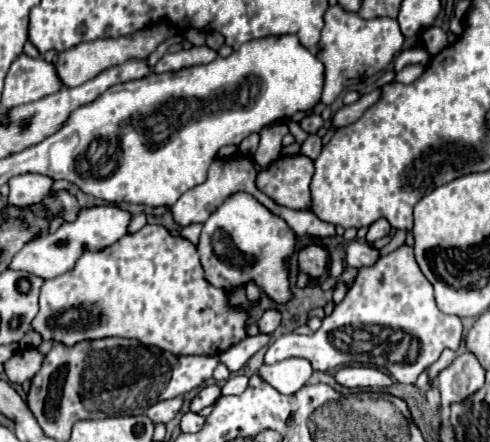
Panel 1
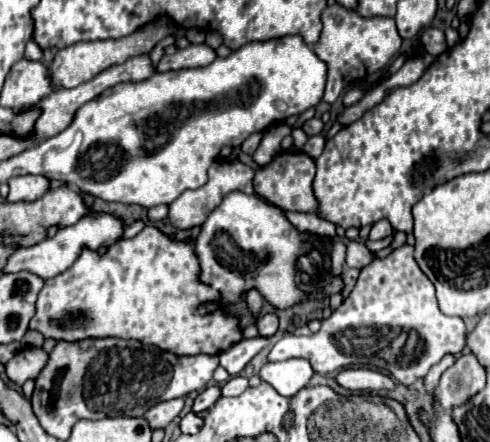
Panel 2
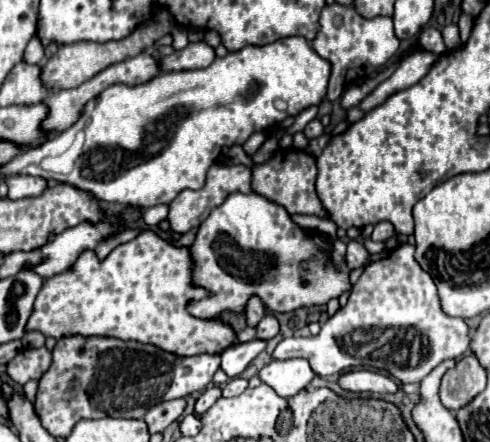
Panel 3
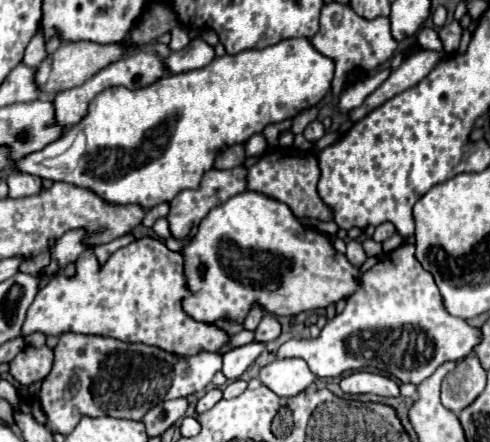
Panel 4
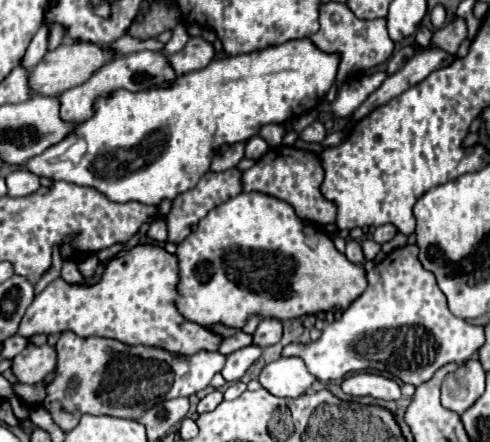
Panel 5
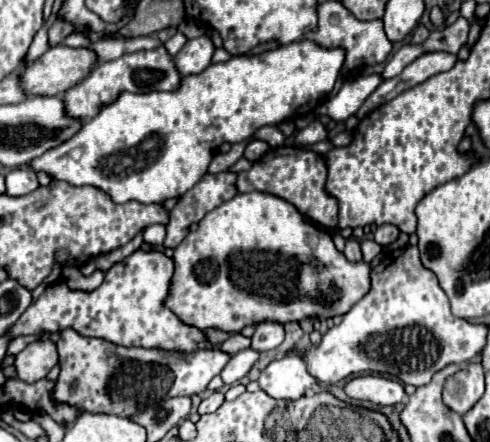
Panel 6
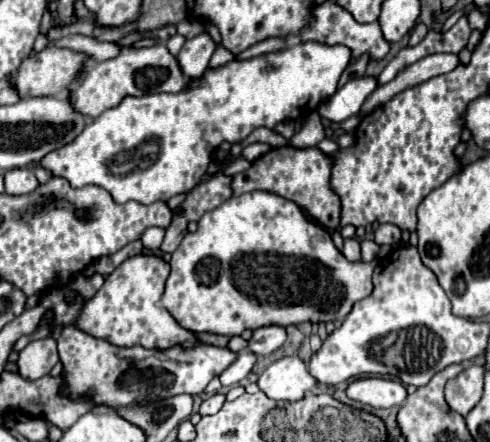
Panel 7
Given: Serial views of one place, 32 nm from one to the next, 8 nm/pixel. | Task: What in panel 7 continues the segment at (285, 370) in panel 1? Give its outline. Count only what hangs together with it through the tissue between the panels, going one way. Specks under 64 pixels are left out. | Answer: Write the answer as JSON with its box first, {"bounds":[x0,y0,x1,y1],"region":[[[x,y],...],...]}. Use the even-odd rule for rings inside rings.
{"bounds":[258,356,316,402],"region":[[[284,356],[276,360],[258,378],[258,388],[268,398],[284,402],[296,402],[304,398],[304,394],[314,386],[316,380],[298,356]]]}

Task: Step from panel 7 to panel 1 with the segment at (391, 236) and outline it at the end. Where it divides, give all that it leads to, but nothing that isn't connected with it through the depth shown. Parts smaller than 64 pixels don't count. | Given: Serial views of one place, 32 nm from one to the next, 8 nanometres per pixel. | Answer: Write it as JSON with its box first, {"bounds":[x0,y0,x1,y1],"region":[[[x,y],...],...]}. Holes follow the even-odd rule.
{"bounds":[366,218,392,242],"region":[[[380,218],[380,220],[376,220],[376,222],[370,226],[370,230],[368,230],[368,234],[366,234],[366,240],[368,240],[368,242],[380,240],[380,238],[388,236],[388,234],[390,234],[390,230],[392,230],[392,226],[388,224],[388,220]]]}

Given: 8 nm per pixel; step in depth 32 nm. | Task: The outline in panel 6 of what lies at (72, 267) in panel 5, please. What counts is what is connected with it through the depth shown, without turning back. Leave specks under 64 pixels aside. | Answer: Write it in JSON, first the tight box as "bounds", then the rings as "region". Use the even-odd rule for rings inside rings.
{"bounds":[62,266,104,291],"region":[[[66,266],[62,269],[62,277],[70,289],[92,291],[104,280],[104,273],[96,270],[91,276],[85,277],[79,268]]]}

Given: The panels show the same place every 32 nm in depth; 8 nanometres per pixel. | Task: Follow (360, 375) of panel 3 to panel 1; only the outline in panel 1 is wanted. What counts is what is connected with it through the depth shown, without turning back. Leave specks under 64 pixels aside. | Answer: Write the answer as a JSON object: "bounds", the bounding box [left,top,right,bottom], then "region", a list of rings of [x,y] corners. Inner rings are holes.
{"bounds":[336,366,392,388],"region":[[[344,366],[336,372],[336,382],[346,388],[388,388],[392,386],[392,380],[388,374],[366,368],[366,366]]]}

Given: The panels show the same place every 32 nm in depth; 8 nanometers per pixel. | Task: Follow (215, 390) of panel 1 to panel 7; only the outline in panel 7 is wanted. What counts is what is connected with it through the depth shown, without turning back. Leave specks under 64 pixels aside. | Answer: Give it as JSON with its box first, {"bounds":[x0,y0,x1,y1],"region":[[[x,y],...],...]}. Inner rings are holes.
{"bounds":[200,392,226,416],"region":[[[216,392],[216,394],[208,396],[208,398],[202,402],[202,406],[200,406],[200,416],[216,414],[216,412],[222,408],[224,402],[226,402],[226,396],[224,396],[222,392]]]}

